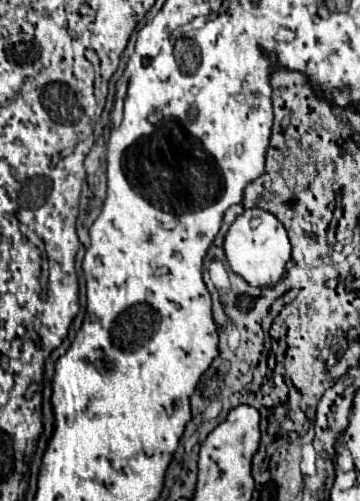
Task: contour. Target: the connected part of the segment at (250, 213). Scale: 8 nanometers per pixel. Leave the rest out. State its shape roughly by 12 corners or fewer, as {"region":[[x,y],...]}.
{"region":[[247,209],[225,237],[233,273],[273,287],[291,259],[275,215]]}

